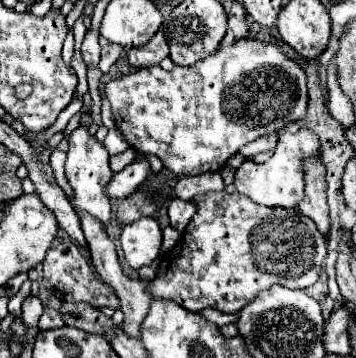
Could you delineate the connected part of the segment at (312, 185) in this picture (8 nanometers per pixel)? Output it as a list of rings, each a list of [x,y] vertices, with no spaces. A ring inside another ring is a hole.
[[[310,159],[310,163],[306,163],[306,199],[296,207],[296,211],[310,217],[324,237],[328,237],[330,233],[330,209],[326,189],[326,169],[322,161],[314,163],[314,159]]]

